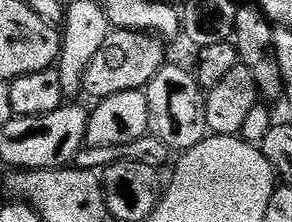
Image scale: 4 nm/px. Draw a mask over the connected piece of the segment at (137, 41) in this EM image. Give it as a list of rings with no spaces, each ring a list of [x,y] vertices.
[[[123,28],[110,31],[107,42],[99,46],[99,54],[91,58],[91,66],[87,66],[84,95],[93,96],[94,101],[104,100],[120,92],[136,92],[144,89],[155,78],[155,74],[166,63],[165,48],[156,35]]]

